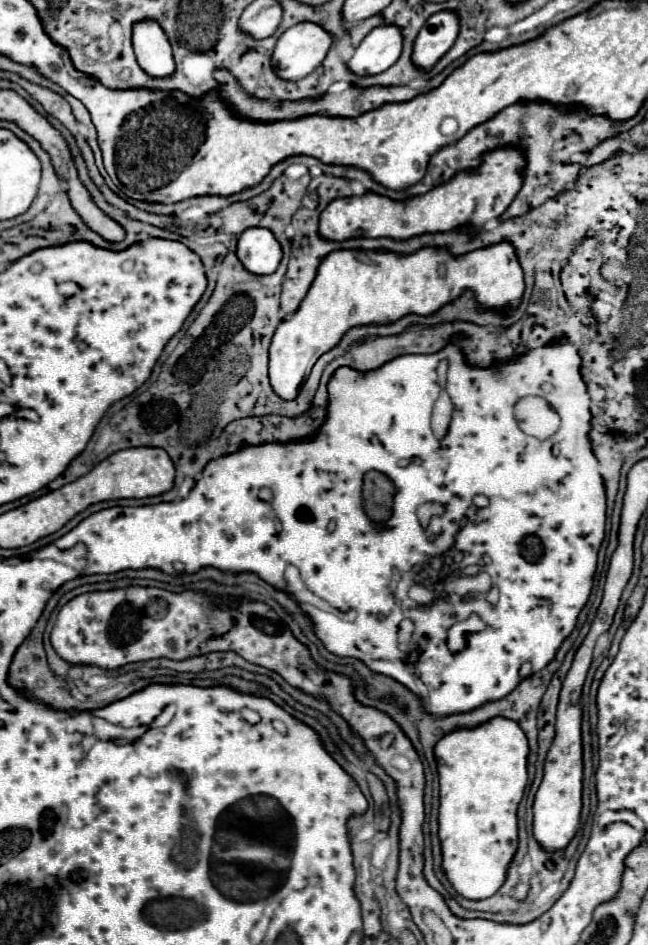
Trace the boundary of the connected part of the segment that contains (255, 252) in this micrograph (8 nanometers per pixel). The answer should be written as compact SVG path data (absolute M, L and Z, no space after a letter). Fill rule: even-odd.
M246 229L238 237L238 259L254 275L272 275L282 259L282 249L268 229Z

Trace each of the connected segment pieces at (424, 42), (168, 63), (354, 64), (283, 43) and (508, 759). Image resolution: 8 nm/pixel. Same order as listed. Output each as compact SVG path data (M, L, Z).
M440 11L432 15L424 27L420 29L414 49L412 49L412 63L422 71L432 71L434 65L440 61L442 55L452 47L458 33L456 13Z
M144 21L136 25L132 43L140 67L150 77L170 77L176 71L166 33L154 21Z
M384 25L384 27L376 27L372 29L372 33L368 33L362 43L356 47L356 53L348 59L346 67L356 73L356 75L378 75L382 71L386 71L388 67L392 67L398 57L402 53L402 41L400 41L400 29L392 29L392 25Z
M300 23L284 31L274 47L272 65L276 75L284 81L298 81L312 73L326 51L332 45L332 37L320 29L320 25Z
M496 717L496 721L488 721L488 725L480 725L480 729L460 729L456 733L450 733L448 737L440 739L436 749L434 749L434 755L436 755L436 761L438 761L438 777L440 777L440 815L438 815L438 821L440 821L440 845L442 845L442 869L446 871L446 877L448 881L452 883L452 887L456 889L458 895L466 897L466 899L488 899L492 897L504 883L506 879L506 869L518 849L518 827L516 827L516 809L518 809L518 803L524 795L524 789L528 785L528 755L529 745L526 735L514 721L504 721L504 717Z

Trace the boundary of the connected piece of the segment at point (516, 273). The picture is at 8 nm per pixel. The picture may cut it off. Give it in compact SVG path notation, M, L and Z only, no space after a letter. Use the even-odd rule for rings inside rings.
M490 245L488 249L478 249L462 257L450 257L446 249L430 249L430 247L420 249L412 255L348 251L348 249L330 253L320 263L316 281L312 283L312 289L308 291L300 309L288 321L282 321L272 337L269 347L268 377L274 393L284 401L296 399L298 389L310 375L314 363L320 359L320 355L334 349L342 341L348 329L362 325L388 325L410 313L428 317L440 311L446 303L458 299L466 291L474 293L474 301L478 303L480 311L496 309L504 317L516 311L524 295L524 277L520 263L516 261L516 253L512 253L512 245Z

